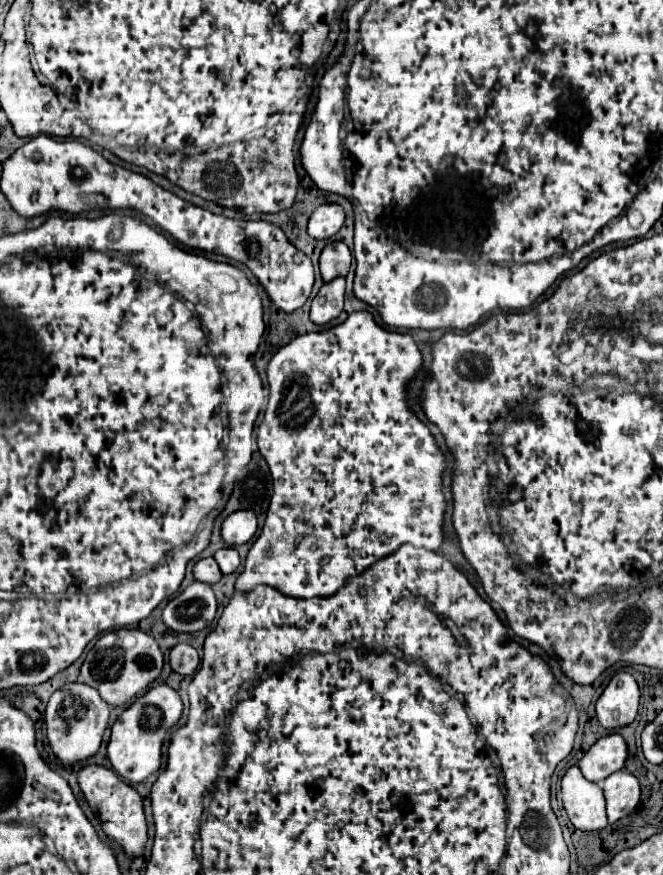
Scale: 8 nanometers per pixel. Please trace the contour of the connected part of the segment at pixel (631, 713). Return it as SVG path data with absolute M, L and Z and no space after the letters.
M618 672L596 702L596 718L604 728L628 726L638 712L640 688L632 674Z

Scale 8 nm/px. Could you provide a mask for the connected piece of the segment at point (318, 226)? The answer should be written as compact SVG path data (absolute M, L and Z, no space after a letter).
M322 204L308 220L308 234L312 238L330 238L344 226L344 210L340 204Z

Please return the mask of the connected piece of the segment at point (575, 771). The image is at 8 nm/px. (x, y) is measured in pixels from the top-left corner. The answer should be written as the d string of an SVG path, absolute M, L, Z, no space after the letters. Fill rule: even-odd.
M576 764L562 778L562 802L578 830L602 830L608 824L604 790L596 782L586 780Z

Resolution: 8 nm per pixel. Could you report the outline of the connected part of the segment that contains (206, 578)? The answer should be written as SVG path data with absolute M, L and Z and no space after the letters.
M200 558L196 564L194 564L194 578L200 580L200 582L208 582L208 584L214 584L222 578L222 572L216 564L214 558Z

